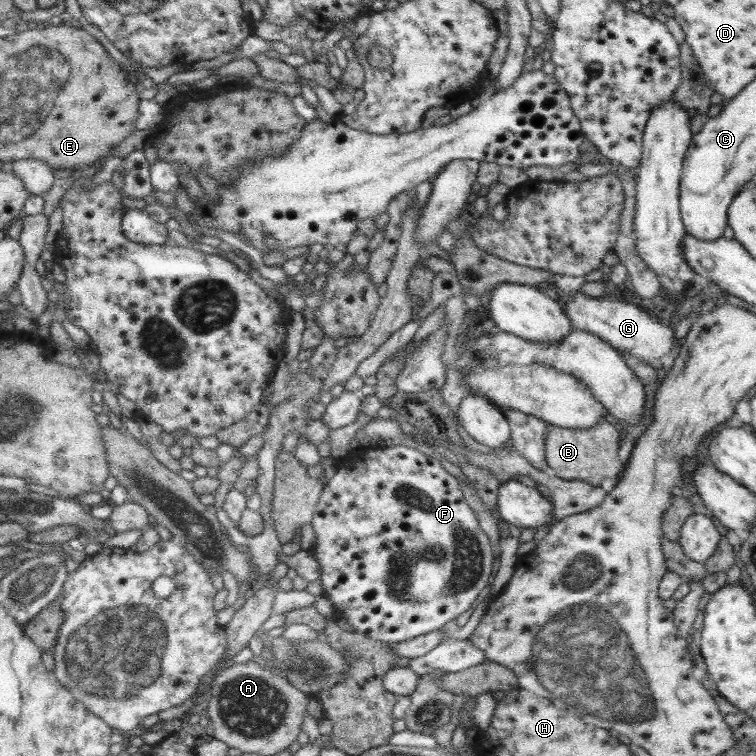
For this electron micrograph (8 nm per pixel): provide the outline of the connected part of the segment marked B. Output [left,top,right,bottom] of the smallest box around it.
[545,419,624,486]

